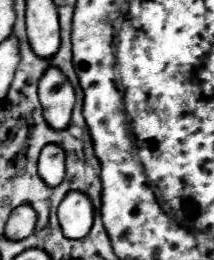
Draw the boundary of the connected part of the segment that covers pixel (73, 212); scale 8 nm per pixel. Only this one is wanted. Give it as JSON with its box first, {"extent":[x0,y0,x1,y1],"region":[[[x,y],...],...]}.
{"extent":[59,190,93,238],"region":[[[73,190],[59,204],[59,224],[67,238],[85,238],[93,224],[93,204],[85,192]]]}

